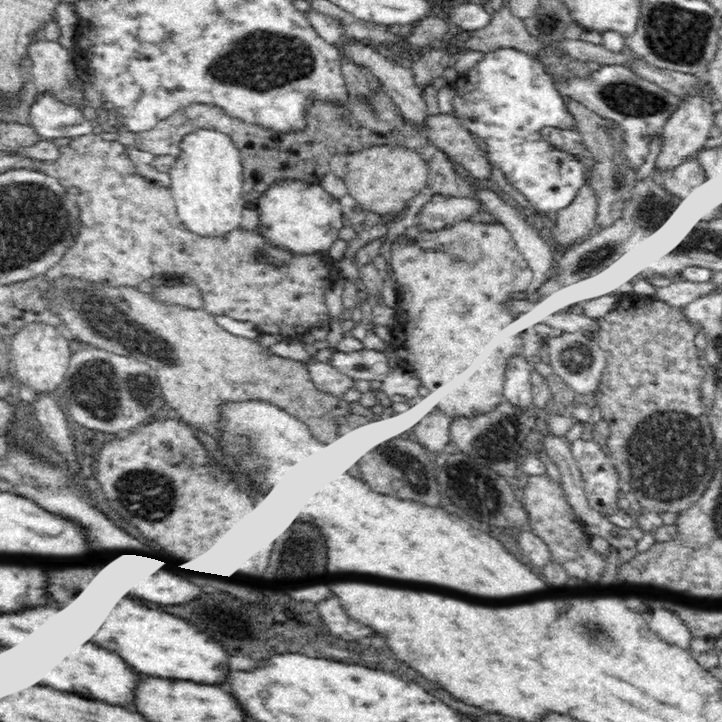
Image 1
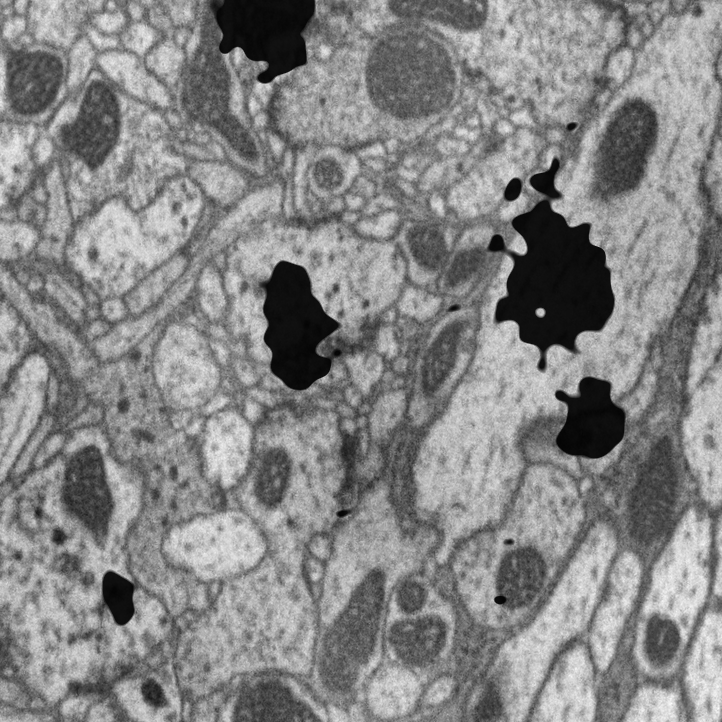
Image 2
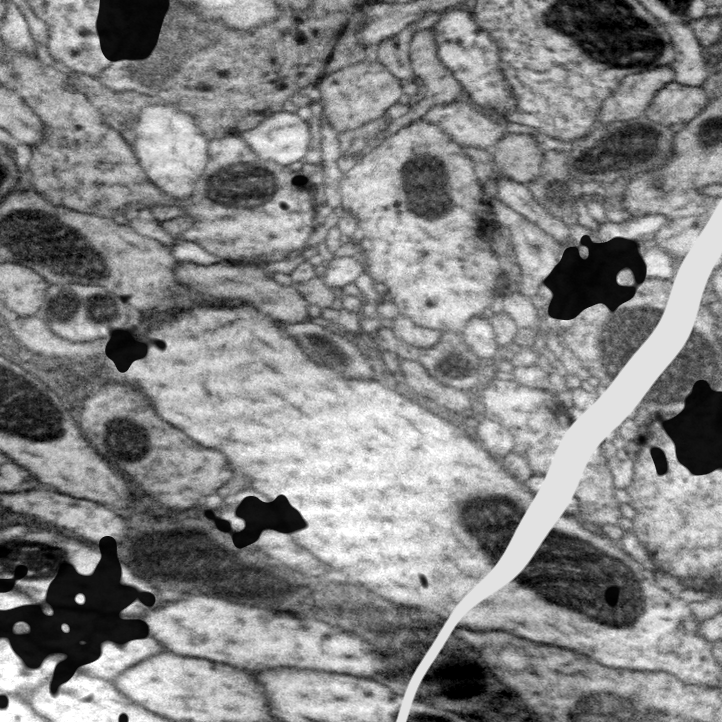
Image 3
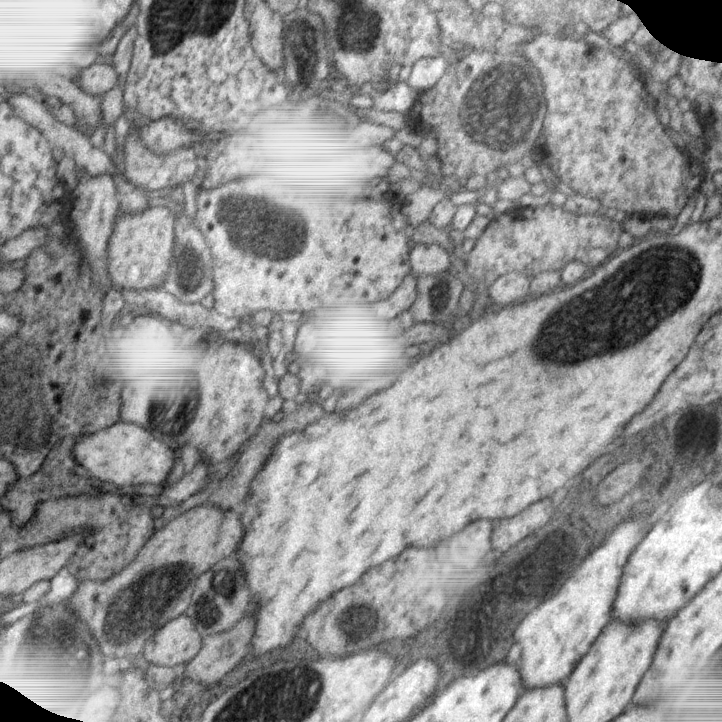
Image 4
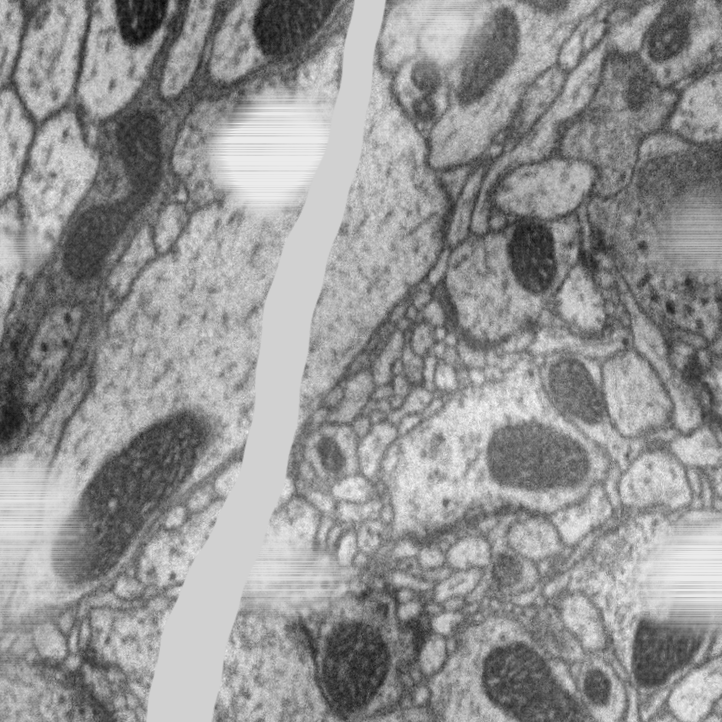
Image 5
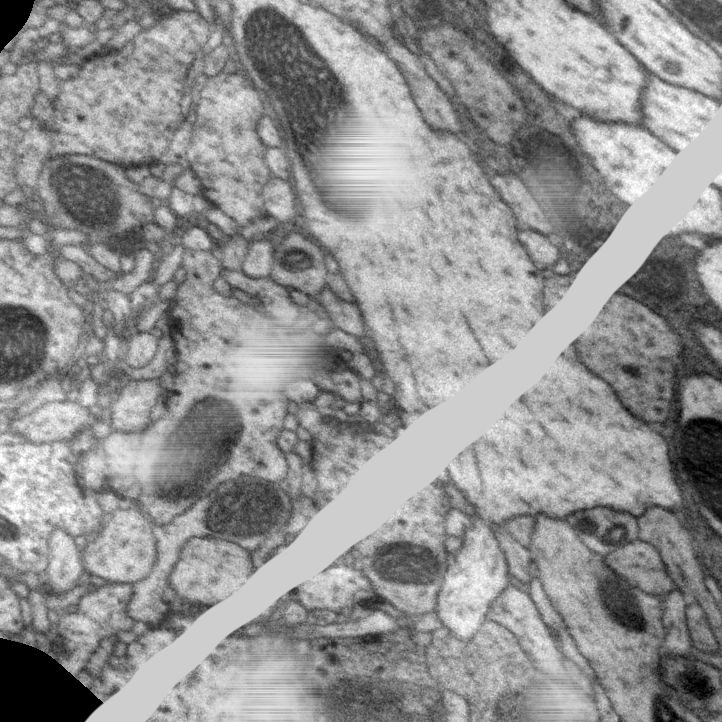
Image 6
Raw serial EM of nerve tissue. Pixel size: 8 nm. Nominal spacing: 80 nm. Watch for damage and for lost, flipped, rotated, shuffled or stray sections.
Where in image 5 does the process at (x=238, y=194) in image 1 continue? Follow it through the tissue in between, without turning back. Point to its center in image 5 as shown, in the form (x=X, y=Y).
(x=554, y=188)

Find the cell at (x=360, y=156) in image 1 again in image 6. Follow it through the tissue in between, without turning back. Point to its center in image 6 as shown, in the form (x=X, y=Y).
(x=212, y=571)

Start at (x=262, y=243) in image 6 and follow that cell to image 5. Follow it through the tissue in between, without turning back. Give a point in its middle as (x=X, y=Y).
(x=355, y=490)

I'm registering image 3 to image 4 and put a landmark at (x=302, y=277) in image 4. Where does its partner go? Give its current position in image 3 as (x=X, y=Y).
(x=400, y=237)

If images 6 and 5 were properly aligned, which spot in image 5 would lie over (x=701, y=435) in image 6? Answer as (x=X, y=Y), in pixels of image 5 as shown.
(x=273, y=32)

